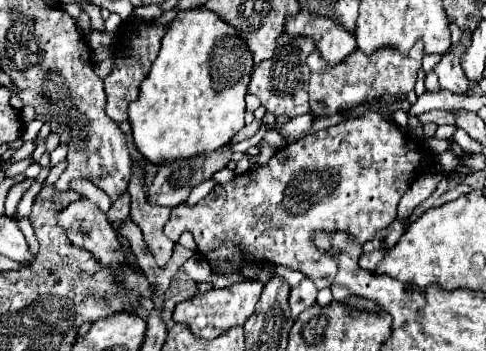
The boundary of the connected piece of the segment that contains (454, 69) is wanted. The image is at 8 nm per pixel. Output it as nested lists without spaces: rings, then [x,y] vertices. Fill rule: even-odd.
[[[463,33],[461,41],[457,45],[451,45],[451,49],[445,55],[441,55],[441,61],[435,65],[433,71],[439,77],[441,89],[447,89],[451,93],[465,93],[469,89],[469,81],[459,63],[467,43],[469,43],[469,33]]]

